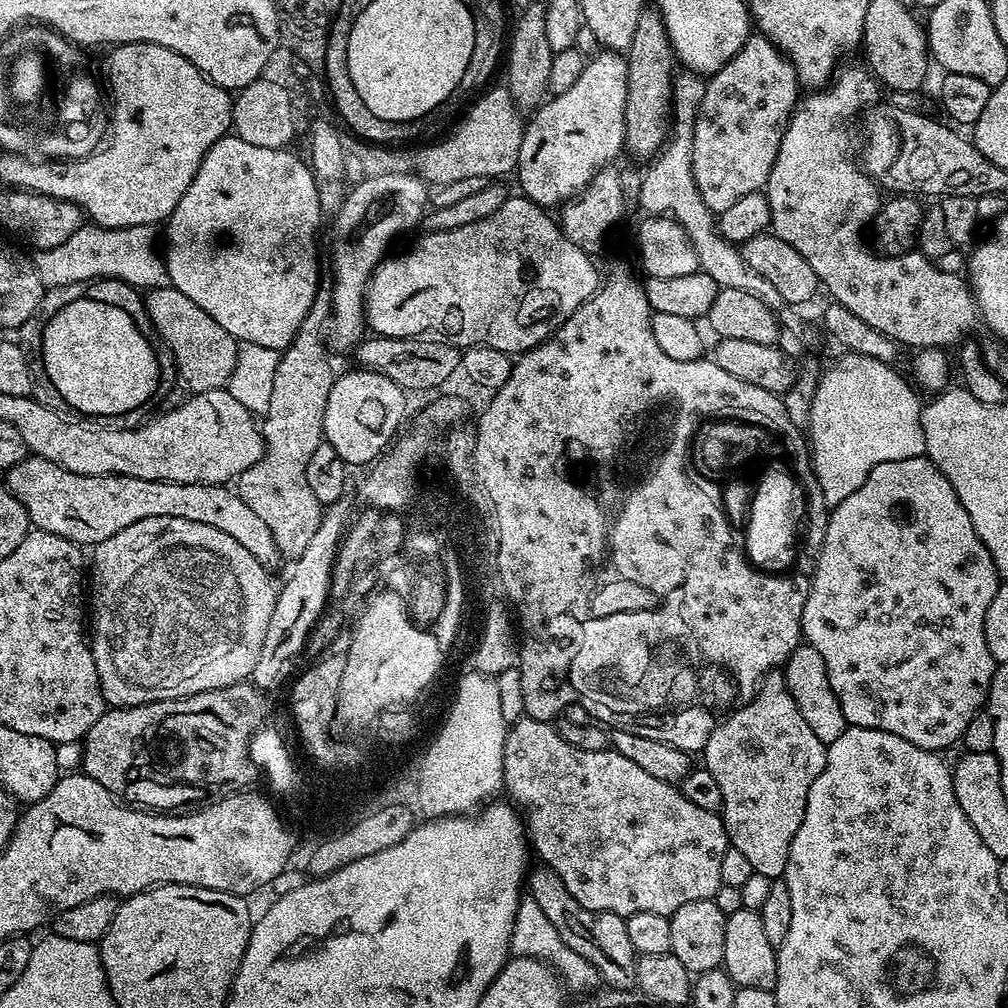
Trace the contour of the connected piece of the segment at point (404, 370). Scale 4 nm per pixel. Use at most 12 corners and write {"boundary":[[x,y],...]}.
{"boundary":[[373,335],[355,363],[408,394],[461,371],[461,349],[440,338]]}

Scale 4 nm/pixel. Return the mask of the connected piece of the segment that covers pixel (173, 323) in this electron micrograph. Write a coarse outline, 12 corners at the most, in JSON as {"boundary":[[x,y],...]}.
{"boundary":[[171,286],[147,289],[148,324],[185,393],[227,388],[238,341]]}

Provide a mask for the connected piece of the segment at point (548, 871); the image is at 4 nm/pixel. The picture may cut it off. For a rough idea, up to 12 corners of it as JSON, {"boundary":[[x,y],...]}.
{"boundary":[[547,866],[526,880],[562,942],[610,988],[636,984],[626,919],[586,910]]}

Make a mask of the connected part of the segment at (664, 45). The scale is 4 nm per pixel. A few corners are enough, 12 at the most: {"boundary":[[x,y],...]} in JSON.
{"boundary":[[655,10],[626,53],[627,155],[670,135],[674,53]]}

